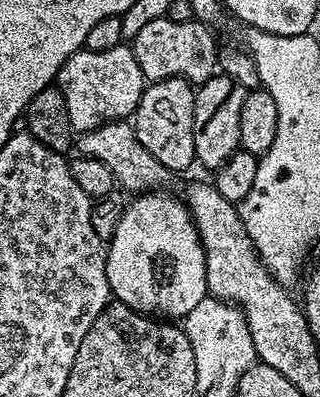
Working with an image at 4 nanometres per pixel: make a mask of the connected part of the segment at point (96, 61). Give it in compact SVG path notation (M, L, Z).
M120 45L104 51L80 49L73 53L59 71L57 86L69 109L72 132L82 133L134 116L143 96L145 80L134 50L130 46Z

